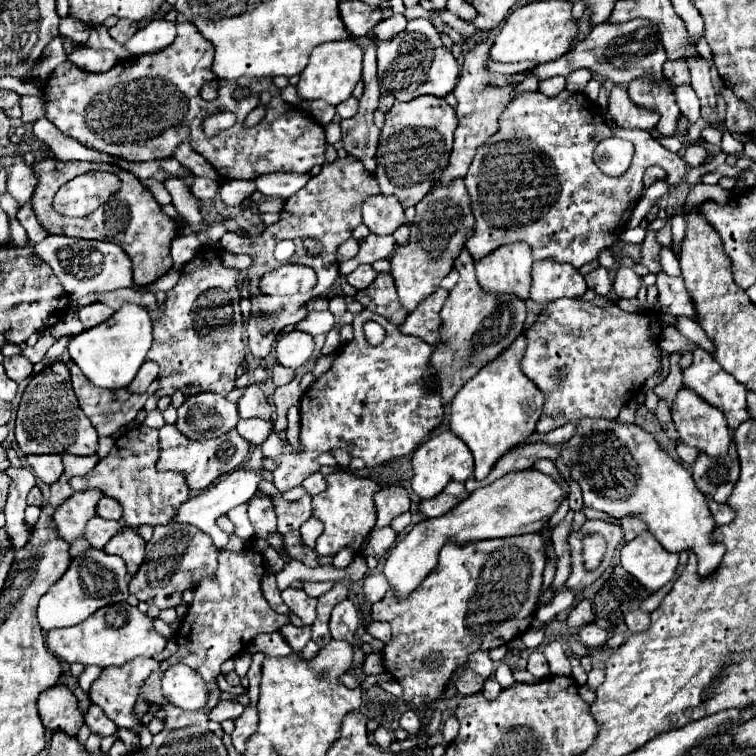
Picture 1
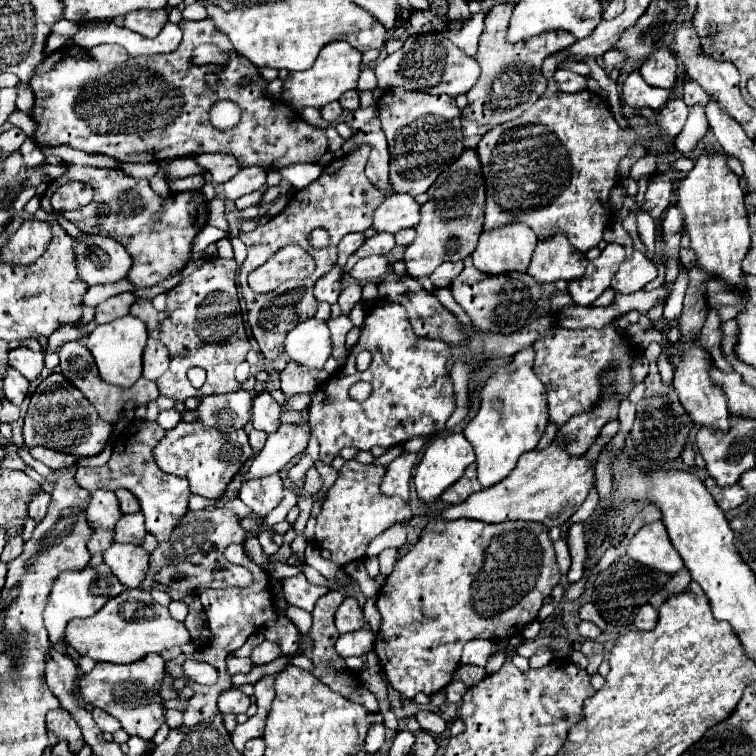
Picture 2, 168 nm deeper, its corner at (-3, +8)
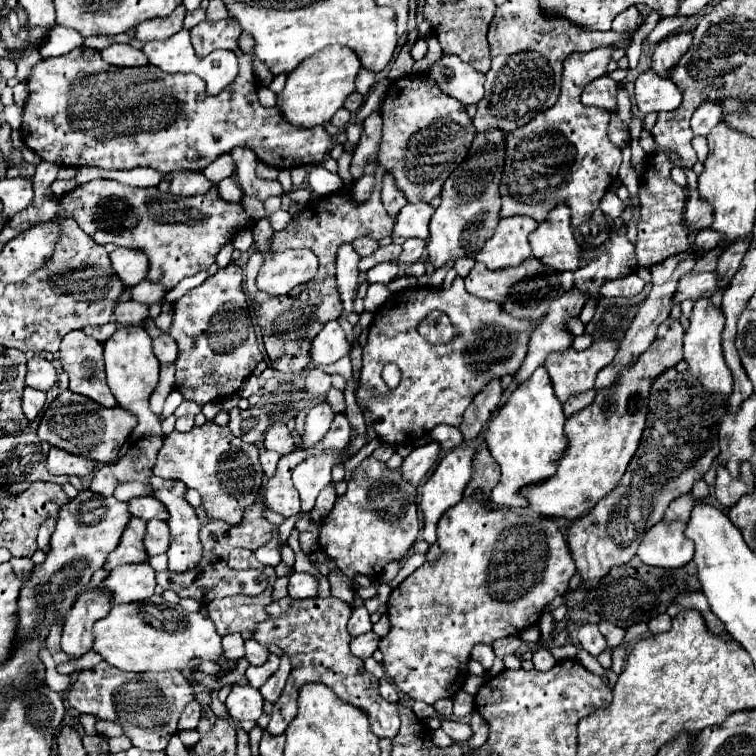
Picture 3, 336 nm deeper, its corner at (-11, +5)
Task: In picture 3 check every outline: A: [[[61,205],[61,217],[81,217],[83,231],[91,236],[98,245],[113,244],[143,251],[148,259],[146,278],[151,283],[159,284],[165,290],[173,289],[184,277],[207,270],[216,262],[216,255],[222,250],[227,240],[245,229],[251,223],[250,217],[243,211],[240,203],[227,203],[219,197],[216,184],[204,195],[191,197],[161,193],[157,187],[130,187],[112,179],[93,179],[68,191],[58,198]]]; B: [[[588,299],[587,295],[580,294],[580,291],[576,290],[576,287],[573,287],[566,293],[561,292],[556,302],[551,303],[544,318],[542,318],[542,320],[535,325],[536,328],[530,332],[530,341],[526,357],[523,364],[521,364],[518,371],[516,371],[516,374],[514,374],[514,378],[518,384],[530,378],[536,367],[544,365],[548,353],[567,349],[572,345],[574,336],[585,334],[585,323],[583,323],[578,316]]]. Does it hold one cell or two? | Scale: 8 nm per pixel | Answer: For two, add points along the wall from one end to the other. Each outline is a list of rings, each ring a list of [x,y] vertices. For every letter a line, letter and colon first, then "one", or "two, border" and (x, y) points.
A: one
B: two, border (577, 316), (571, 315), (564, 322), (564, 329), (572, 337)

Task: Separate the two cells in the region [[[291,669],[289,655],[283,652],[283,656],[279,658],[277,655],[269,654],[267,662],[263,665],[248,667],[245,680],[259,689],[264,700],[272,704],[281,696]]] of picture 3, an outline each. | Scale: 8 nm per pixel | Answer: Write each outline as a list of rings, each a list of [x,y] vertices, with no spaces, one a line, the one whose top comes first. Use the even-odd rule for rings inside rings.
[[[283,652],[280,658],[279,670],[271,675],[259,689],[264,700],[270,701],[271,704],[281,696],[281,692],[285,688],[287,678],[289,678],[292,669],[291,659],[289,655]]]
[[[269,654],[267,662],[259,667],[250,666],[245,673],[245,680],[249,681],[250,685],[260,689],[267,682],[267,679],[274,675],[279,670],[280,658],[277,655]]]

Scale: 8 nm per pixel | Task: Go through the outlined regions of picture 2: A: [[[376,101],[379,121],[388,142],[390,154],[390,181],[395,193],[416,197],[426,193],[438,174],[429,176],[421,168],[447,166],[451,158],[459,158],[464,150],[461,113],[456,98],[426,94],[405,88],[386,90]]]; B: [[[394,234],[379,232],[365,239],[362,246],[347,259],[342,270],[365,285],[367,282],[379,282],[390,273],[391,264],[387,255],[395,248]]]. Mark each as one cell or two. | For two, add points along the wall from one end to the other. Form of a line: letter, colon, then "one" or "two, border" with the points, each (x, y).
A: one
B: two, border (386, 255), (371, 254), (361, 257), (348, 273)

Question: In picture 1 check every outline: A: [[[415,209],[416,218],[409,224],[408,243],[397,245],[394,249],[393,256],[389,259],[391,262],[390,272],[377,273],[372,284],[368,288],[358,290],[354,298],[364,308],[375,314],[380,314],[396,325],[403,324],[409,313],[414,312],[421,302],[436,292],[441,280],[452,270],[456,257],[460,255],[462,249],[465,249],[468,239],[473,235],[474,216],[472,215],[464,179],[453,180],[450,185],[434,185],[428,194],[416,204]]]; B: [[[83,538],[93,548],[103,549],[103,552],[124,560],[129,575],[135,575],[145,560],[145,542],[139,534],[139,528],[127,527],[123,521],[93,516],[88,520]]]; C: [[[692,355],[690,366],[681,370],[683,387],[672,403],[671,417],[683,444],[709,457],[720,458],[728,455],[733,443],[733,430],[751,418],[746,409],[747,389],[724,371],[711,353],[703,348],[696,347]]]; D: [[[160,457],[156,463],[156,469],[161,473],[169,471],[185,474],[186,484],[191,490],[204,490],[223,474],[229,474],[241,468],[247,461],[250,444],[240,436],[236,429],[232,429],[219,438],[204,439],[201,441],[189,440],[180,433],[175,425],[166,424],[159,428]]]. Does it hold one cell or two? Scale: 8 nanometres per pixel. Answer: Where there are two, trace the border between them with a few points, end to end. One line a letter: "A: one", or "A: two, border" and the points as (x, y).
A: two, border (390, 273), (398, 301), (408, 313)
B: two, border (123, 525), (103, 546), (103, 549)
C: two, border (682, 387), (691, 389), (697, 395), (717, 407), (726, 418), (726, 422), (732, 431)
D: one

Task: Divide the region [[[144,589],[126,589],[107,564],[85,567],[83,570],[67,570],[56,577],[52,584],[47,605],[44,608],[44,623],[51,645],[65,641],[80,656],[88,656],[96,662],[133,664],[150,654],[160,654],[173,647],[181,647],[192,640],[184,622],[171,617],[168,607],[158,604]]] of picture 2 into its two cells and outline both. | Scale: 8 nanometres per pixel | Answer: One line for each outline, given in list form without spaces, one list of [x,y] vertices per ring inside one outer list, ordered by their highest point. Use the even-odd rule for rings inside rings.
[[[100,564],[92,567],[85,567],[83,570],[67,570],[56,577],[52,584],[47,605],[44,608],[44,623],[49,635],[51,645],[63,642],[66,636],[68,622],[74,618],[89,618],[96,614],[111,600],[126,590],[107,564]]]
[[[126,589],[89,618],[74,618],[66,627],[65,642],[72,646],[80,656],[88,656],[96,662],[112,664],[133,664],[150,654],[160,654],[173,647],[181,647],[192,640],[184,622],[171,617],[168,607],[158,604],[144,589]]]

